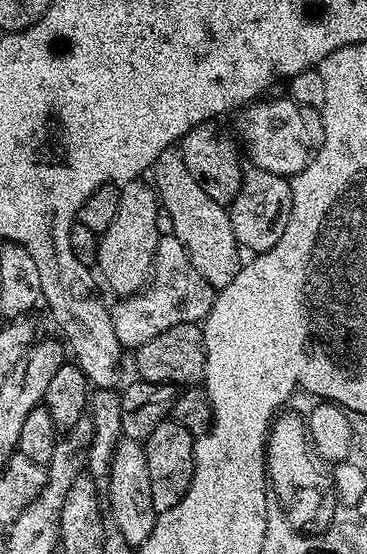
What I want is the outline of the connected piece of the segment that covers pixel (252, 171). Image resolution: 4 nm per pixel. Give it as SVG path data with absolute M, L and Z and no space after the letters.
M254 166L248 167L243 173L241 190L229 205L233 234L240 249L247 251L248 248L248 253L251 254L273 250L273 246L277 246L281 239L281 234L285 234L285 226L289 226L292 210L293 198L288 177L269 174Z

